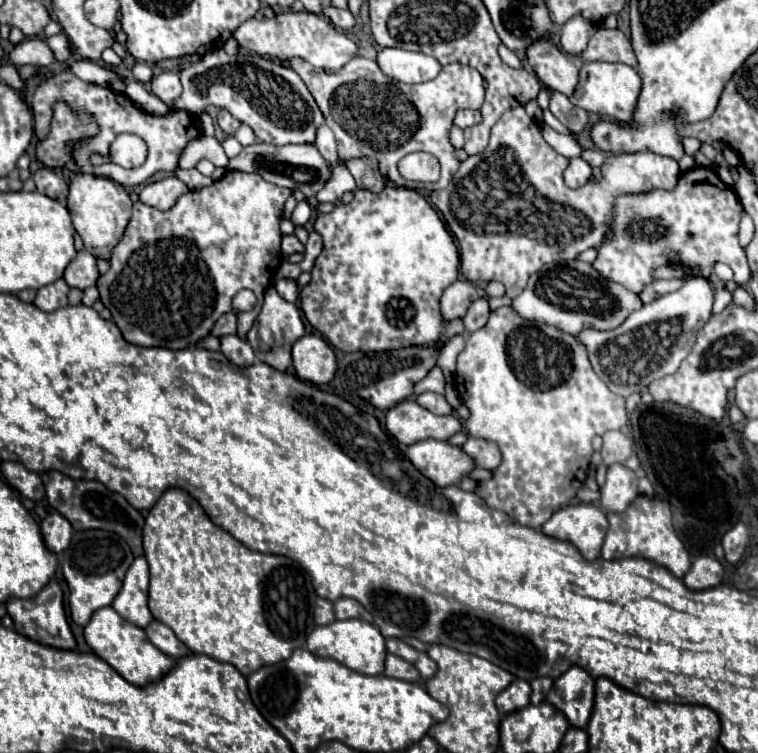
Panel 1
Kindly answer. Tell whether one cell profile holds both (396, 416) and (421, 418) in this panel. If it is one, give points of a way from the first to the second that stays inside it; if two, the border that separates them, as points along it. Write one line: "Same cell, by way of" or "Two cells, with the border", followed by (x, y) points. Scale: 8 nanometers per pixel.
Same cell, by way of (416, 427)

